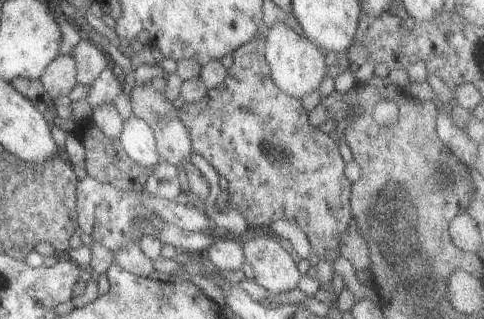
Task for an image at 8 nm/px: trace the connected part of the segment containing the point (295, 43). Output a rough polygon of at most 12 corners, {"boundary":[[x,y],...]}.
{"boundary":[[282,22],[268,27],[264,59],[296,99],[327,76],[321,49]]}

